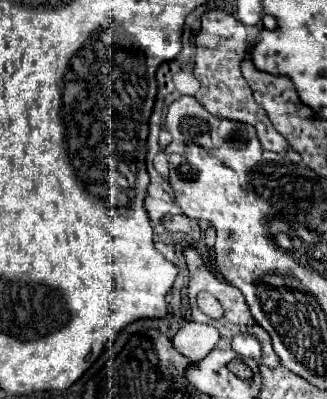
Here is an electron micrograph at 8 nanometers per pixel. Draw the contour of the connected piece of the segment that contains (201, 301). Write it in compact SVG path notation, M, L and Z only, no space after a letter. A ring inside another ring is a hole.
M200 292L200 294L198 294L198 306L200 306L200 310L202 310L204 314L208 314L210 318L222 318L222 306L220 306L220 302L218 302L212 294Z

